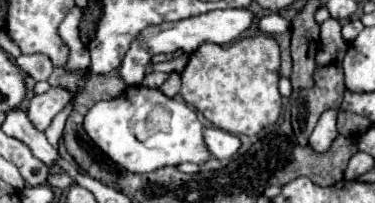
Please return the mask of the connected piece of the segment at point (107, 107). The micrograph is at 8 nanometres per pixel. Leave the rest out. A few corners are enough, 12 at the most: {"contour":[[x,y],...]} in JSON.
{"contour":[[126,87],[84,119],[120,167],[208,161],[190,105]]}

